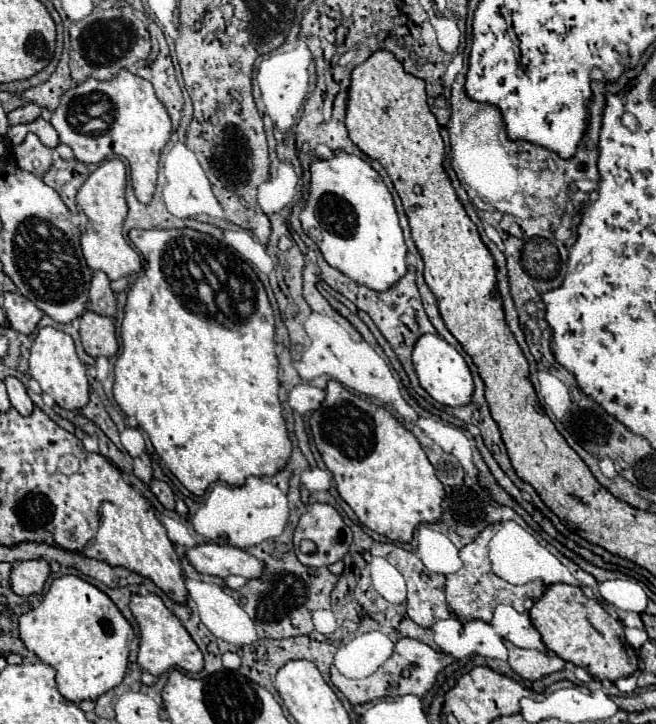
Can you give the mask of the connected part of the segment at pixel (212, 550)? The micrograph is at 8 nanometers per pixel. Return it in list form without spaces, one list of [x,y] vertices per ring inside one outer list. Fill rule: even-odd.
[[[212,542],[198,544],[188,550],[188,560],[200,574],[212,574],[220,578],[240,574],[252,580],[262,576],[264,572],[262,560],[230,544],[212,544]]]

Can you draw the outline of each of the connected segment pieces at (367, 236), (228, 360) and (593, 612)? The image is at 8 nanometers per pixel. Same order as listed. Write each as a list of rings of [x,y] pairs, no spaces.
[[[346,152],[310,166],[310,198],[300,214],[304,232],[318,244],[324,260],[376,292],[386,292],[406,274],[406,244],[394,200],[380,174],[362,158]]]
[[[180,228],[180,230],[130,230],[132,244],[144,256],[144,272],[132,284],[126,300],[126,312],[122,320],[122,354],[114,366],[114,400],[126,416],[134,416],[138,426],[150,436],[156,454],[166,462],[170,472],[196,496],[206,492],[206,486],[212,482],[226,482],[230,486],[242,486],[248,476],[274,476],[278,474],[290,458],[290,438],[286,432],[286,422],[282,416],[282,406],[278,400],[278,358],[274,352],[276,332],[274,332],[274,312],[268,302],[266,290],[258,280],[256,272],[244,262],[232,248],[214,240],[208,234]]]
[[[546,586],[544,594],[534,602],[528,616],[548,650],[552,650],[562,660],[572,662],[574,666],[582,666],[590,676],[598,680],[614,682],[638,670],[638,658],[626,644],[624,626],[620,620],[612,618],[598,600],[588,598],[580,586]]]

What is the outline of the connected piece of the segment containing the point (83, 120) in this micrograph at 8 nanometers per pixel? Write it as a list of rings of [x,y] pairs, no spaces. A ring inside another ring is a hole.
[[[120,70],[118,78],[110,82],[88,78],[84,84],[78,84],[62,96],[50,122],[56,128],[60,142],[70,146],[80,162],[98,164],[110,156],[124,156],[130,162],[136,198],[142,204],[152,200],[156,190],[158,158],[170,140],[172,122],[148,80],[138,78],[128,70]]]

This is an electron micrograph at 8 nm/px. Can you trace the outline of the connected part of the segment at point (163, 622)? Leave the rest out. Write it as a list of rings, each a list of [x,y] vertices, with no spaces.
[[[134,594],[130,602],[130,610],[140,628],[140,650],[138,650],[138,666],[154,676],[164,674],[170,668],[182,668],[186,672],[200,672],[204,668],[202,652],[196,642],[190,638],[180,620],[164,606],[162,598],[156,594],[140,596]]]

